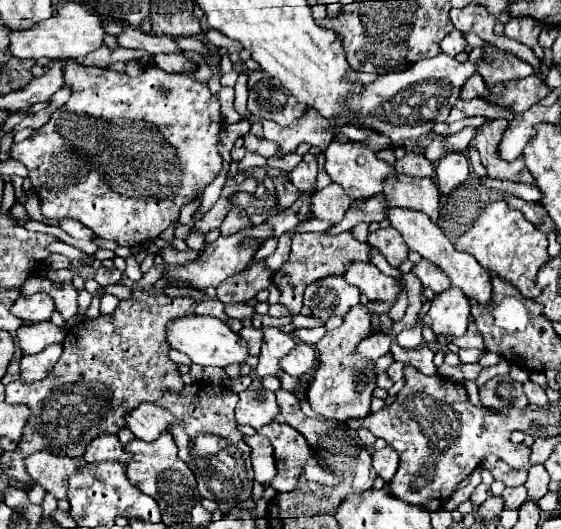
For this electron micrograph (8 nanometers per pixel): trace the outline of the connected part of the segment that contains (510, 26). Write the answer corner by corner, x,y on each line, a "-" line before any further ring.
523,16
523,18
509,18
505,22
505,36
507,38
513,38
521,44
527,44
529,48
537,50
537,36
541,32
541,22
537,22
535,18
529,18
529,16

